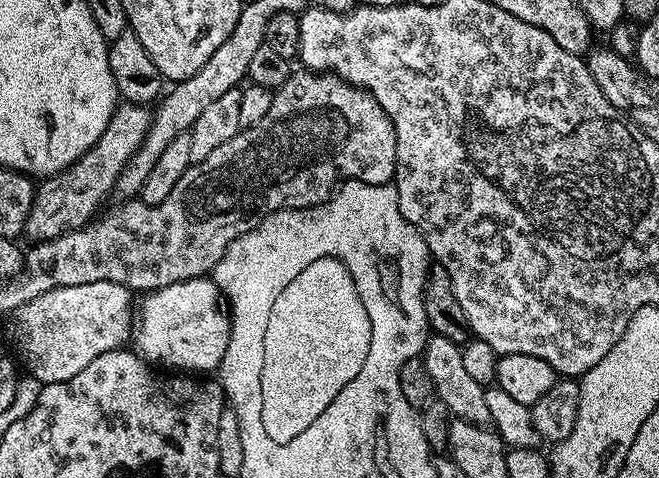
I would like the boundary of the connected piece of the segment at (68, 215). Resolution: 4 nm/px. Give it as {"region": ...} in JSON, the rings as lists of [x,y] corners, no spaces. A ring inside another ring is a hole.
{"region":[[[117,103],[106,130],[102,130],[102,138],[98,138],[98,142],[94,142],[94,146],[90,146],[90,150],[86,150],[86,154],[82,154],[69,168],[41,179],[35,185],[36,193],[30,212],[26,214],[23,235],[29,236],[32,242],[53,240],[89,223],[97,211],[96,206],[108,192],[113,191],[118,174],[122,174],[129,158],[144,141],[150,125],[152,112],[145,105]]]}

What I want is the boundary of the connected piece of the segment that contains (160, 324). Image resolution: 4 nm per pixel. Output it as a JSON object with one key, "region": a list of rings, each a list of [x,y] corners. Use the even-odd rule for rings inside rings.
{"region":[[[199,276],[174,282],[147,293],[141,300],[134,320],[134,348],[145,360],[184,374],[212,374],[219,369],[230,342],[232,322],[222,303],[220,287],[211,278]]]}

